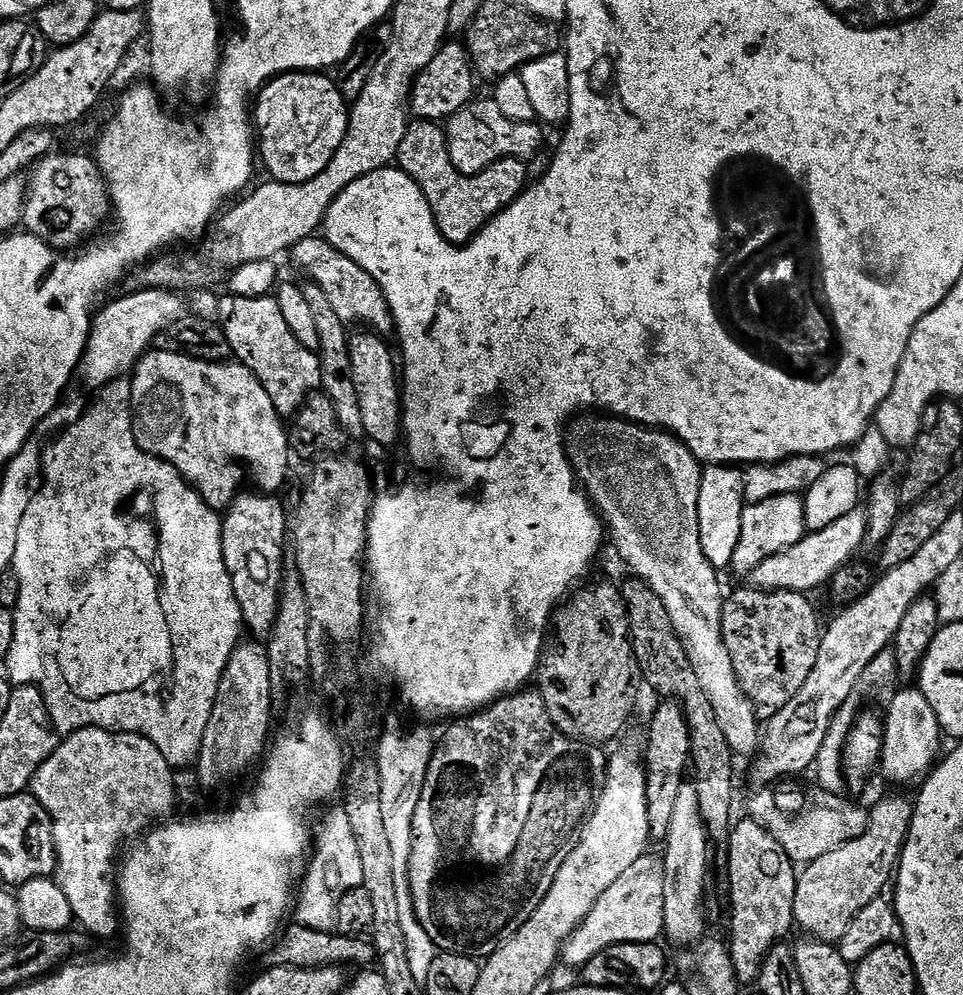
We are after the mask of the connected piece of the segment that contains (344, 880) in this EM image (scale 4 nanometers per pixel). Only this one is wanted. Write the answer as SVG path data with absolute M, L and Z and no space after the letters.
M336 808L321 822L317 832L315 829L314 849L298 888L295 921L308 929L333 931L341 899L350 889L363 887L363 878L361 857L350 821L342 808Z

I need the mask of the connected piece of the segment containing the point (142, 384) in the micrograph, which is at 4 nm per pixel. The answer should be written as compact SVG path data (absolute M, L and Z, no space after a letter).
M159 350L149 351L141 356L139 364L136 365L130 376L132 382L132 433L136 439L136 445L144 452L149 452L151 456L157 456L164 460L172 468L176 469L187 483L199 492L201 498L207 502L209 508L213 510L227 509L228 505L236 499L240 484L240 479L249 472L257 489L264 494L276 494L281 490L284 479L288 476L288 456L290 449L288 447L288 434L285 421L276 413L274 402L270 402L270 394L262 390L258 378L249 368L244 367L239 362L213 362L210 360L195 360L189 356L183 356L177 352L162 352Z

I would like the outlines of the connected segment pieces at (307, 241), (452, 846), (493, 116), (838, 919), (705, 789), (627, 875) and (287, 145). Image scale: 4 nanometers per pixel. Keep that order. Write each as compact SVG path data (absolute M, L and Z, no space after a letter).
M319 235L307 236L302 242L298 242L290 250L290 257L300 268L308 271L308 276L315 287L321 288L326 298L330 298L330 306L338 314L338 318L344 320L345 325L360 323L365 329L377 334L388 334L393 331L392 314L388 311L388 303L374 278L358 266L358 262L351 260L346 254L342 254L330 242Z
M521 690L511 696L501 696L495 704L489 704L471 714L465 715L444 736L444 748L437 747L432 755L429 770L426 774L425 789L413 818L413 849L410 855L409 880L410 892L413 894L414 910L418 922L433 939L440 952L453 952L473 958L487 958L494 954L502 944L521 928L538 910L542 898L554 886L562 862L574 850L580 841L580 834L596 808L598 793L603 785L608 770L609 757L604 756L605 749L594 744L585 744L582 740L572 740L564 736L554 726L544 708L544 700L539 691Z
M473 99L472 103L458 110L446 121L448 153L458 171L467 176L476 176L507 156L527 161L543 149L540 147L544 144L545 129L539 123L508 120L506 114L498 110L495 99L480 99Z
M888 796L885 800L878 801L870 808L868 829L860 838L846 842L838 850L823 855L799 873L794 894L794 918L795 927L801 928L805 937L821 940L824 944L836 944L844 937L846 930L850 930L850 922L854 922L857 914L866 910L870 902L881 899L883 892L880 891L887 884L889 887L900 863L900 853L904 851L904 844L908 841L913 807L913 801L904 796Z
M631 579L622 584L622 591L628 608L628 634L632 637L632 649L638 658L640 675L643 683L647 687L649 684L660 698L675 701L683 709L692 747L691 767L698 774L697 790L704 823L713 841L727 841L734 823L732 799L736 796L736 788L732 785L736 776L732 769L733 750L726 742L726 734L722 734L722 726L718 726L718 718L714 714L714 706L710 706L710 698L706 698L706 690L698 686L694 666L690 666L690 658L686 658L686 650L670 622L670 614L666 614L666 606L662 606L662 598L650 590L646 581Z
M646 854L633 863L598 898L593 910L564 945L563 963L582 968L590 958L622 942L655 943L662 935L665 922L665 864L663 857Z
M285 72L268 81L254 100L254 128L258 133L258 156L264 159L268 172L277 184L301 184L318 178L334 158L348 129L349 101L342 98L331 75L314 72Z

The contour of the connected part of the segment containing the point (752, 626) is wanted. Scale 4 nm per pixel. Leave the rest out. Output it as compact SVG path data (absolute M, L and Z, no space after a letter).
M755 586L729 595L722 610L722 638L742 690L757 709L786 706L810 678L822 635L816 608L803 592L765 592Z

